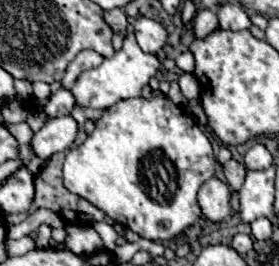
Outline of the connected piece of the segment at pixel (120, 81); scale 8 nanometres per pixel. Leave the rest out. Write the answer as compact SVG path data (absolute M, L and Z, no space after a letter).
M128 32L128 36L124 38L124 46L122 52L116 52L110 58L104 58L104 62L94 68L94 70L86 70L78 76L78 80L72 86L72 94L78 102L78 106L86 106L86 108L108 108L114 102L122 100L122 98L136 98L142 94L142 88L148 84L148 80L152 76L156 76L158 72L158 58L154 54L146 54L140 50L140 46L136 44L132 32Z

